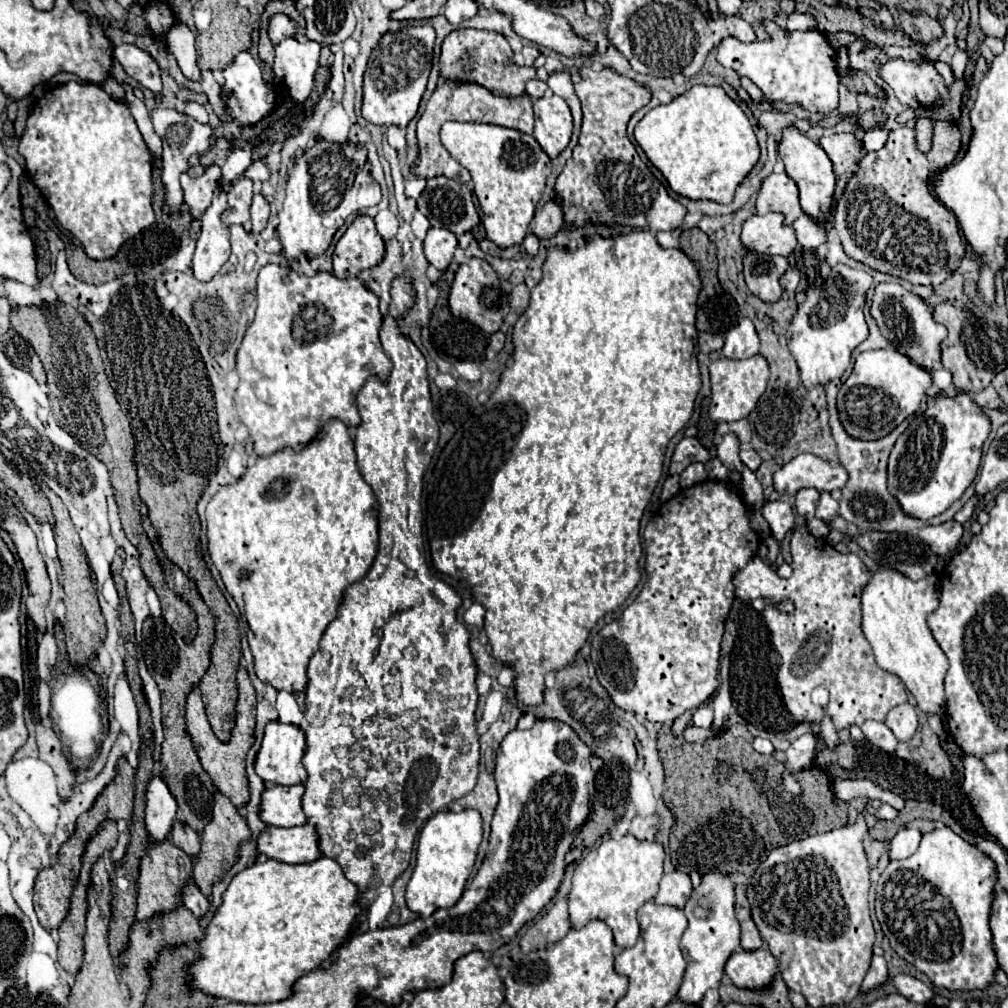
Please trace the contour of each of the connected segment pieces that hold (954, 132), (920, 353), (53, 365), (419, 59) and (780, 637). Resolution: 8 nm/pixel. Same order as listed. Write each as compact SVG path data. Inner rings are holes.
M936 121L934 125L934 147L930 153L920 153L914 145L912 123L902 125L888 133L888 141L880 151L866 153L860 157L858 171L848 179L842 197L836 203L834 211L834 229L842 241L842 247L848 257L876 269L900 277L912 285L940 285L964 257L966 245L962 243L956 215L946 209L932 195L932 177L948 167L960 151L960 131L952 121Z
M878 283L872 289L870 315L876 319L878 329L888 343L904 353L914 365L920 365L922 369L928 369L928 373L932 373L934 363L940 361L940 343L946 337L946 329L944 325L934 321L928 303L920 295L896 283Z
M42 303L38 307L16 307L10 313L12 327L34 347L38 353L46 375L48 375L48 389L50 389L50 403L52 413L56 415L58 423L90 453L94 453L98 459L102 459L108 465L114 497L120 507L120 519L122 527L128 535L128 539L136 545L140 551L140 565L152 587L156 589L160 603L162 603L162 615L166 623L182 635L184 641L192 641L198 627L196 627L196 615L192 613L192 607L178 597L166 583L162 567L154 555L154 549L140 525L140 497L138 497L138 479L136 479L136 465L134 465L134 437L128 423L128 415L120 409L120 403L116 401L114 389L110 387L108 375L104 373L102 357L96 345L96 337L92 327L86 323L86 319L80 319L80 313L66 303Z
M430 25L404 27L396 33L386 33L380 39L364 73L362 115L366 121L380 127L396 125L404 129L414 119L432 67L432 45L434 29Z
M798 525L792 535L792 567L792 577L782 579L754 555L732 579L736 597L768 599L764 621L772 633L772 643L782 657L778 683L788 711L796 723L810 723L814 735L820 733L820 719L826 713L832 717L836 729L862 725L868 719L884 721L892 707L906 703L906 687L896 675L876 665L872 647L860 629L860 595L870 577L868 567L858 555L842 555L826 541L812 537L806 525ZM780 599L792 599L796 611L788 615L776 611L772 603ZM818 685L824 685L830 691L828 711L810 701L810 693Z

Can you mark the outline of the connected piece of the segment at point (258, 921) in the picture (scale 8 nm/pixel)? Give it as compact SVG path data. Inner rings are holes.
M318 857L312 863L288 865L274 859L258 861L236 873L222 893L222 905L216 909L204 937L198 941L200 957L188 965L190 987L214 999L232 1003L268 1003L290 997L292 985L304 973L328 959L348 937L352 923L362 913L356 905L358 889L352 885L340 865L330 857Z

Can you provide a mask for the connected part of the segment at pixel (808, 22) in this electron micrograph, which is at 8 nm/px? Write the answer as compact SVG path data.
M794 13L794 17L787 19L786 29L789 31L818 29L814 17L808 14Z

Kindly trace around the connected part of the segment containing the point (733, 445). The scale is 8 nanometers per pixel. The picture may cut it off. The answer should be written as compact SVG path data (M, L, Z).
M728 433L722 437L722 443L718 445L718 459L728 471L740 473L744 469L744 463L738 457L738 449L740 449L740 443L734 433Z

